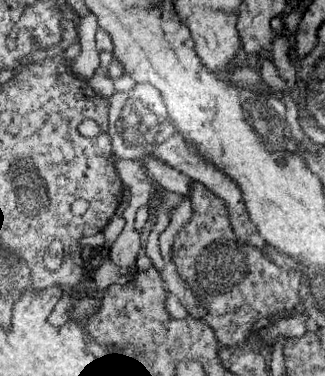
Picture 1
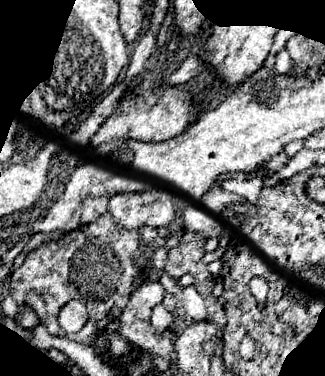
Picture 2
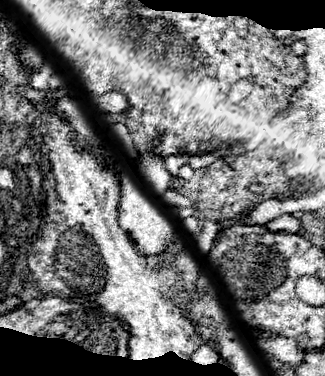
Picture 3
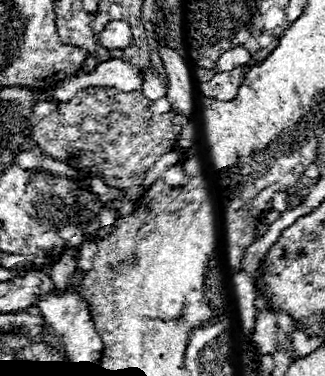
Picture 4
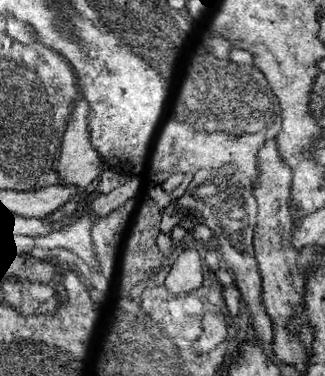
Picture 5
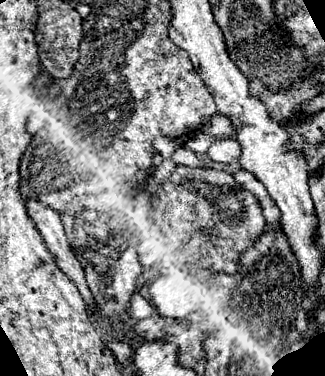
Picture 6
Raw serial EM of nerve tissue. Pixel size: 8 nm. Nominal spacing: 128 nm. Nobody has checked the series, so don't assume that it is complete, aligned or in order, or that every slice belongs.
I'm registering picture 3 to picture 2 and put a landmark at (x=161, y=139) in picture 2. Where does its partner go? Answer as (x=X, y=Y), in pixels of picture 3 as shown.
(x=112, y=226)

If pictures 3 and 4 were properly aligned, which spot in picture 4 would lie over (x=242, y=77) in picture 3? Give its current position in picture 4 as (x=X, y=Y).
(x=103, y=13)

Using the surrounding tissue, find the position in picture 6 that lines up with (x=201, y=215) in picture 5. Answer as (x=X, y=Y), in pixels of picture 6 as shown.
(x=135, y=260)

